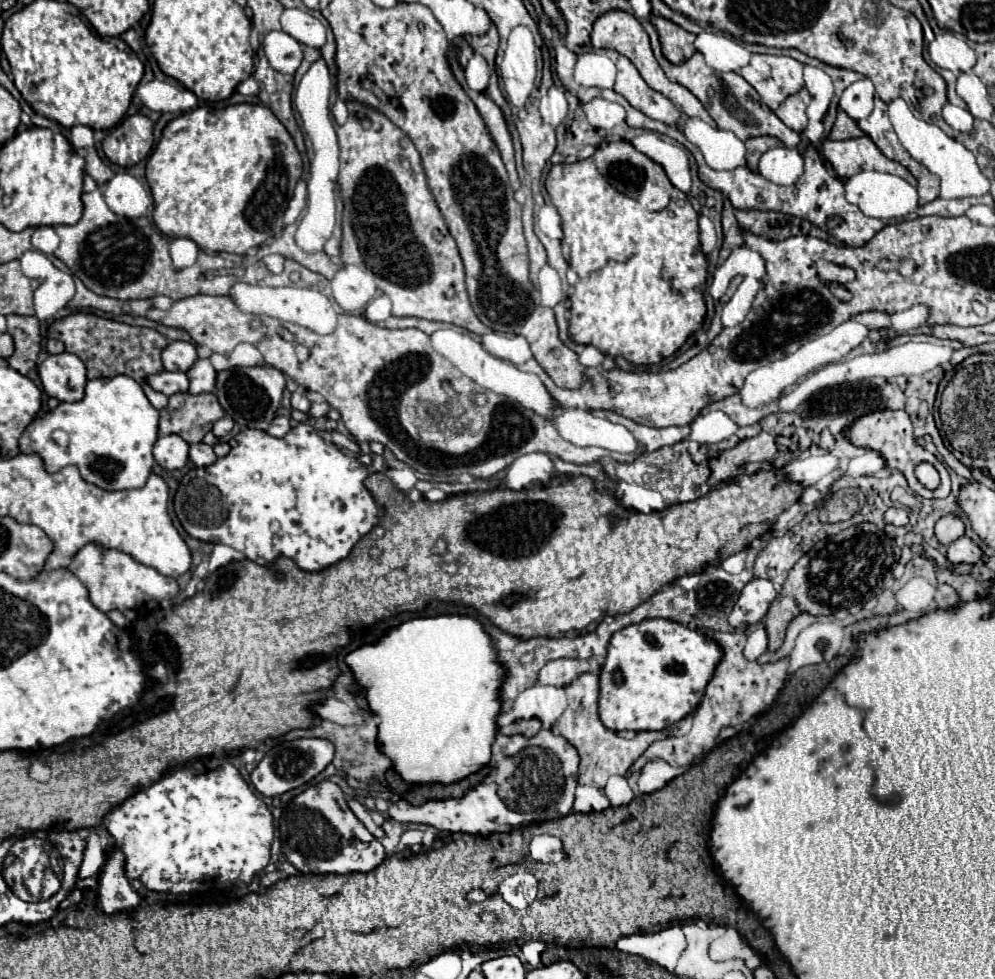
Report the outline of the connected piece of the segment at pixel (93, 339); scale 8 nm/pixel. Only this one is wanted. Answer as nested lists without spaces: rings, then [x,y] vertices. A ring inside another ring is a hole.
[[[74,313],[54,321],[54,339],[60,339],[66,345],[66,351],[78,355],[84,361],[88,379],[128,375],[134,381],[142,383],[144,377],[164,371],[160,355],[168,347],[168,339],[154,329],[132,327],[90,313]]]

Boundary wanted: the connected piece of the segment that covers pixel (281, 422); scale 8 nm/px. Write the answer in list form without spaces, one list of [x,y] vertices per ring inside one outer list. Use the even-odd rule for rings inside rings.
[[[276,417],[276,419],[270,423],[268,433],[270,433],[272,437],[284,437],[284,435],[288,433],[288,429],[290,429],[290,419],[286,419],[286,417]]]

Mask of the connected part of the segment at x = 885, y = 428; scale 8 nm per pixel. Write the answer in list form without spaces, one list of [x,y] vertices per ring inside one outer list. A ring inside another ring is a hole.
[[[876,411],[874,415],[864,415],[862,419],[856,419],[848,429],[846,429],[846,435],[848,439],[858,445],[858,447],[868,447],[868,449],[874,449],[878,451],[884,459],[886,459],[886,465],[890,469],[898,469],[906,475],[908,479],[908,485],[912,491],[916,491],[920,497],[948,497],[950,493],[950,477],[948,477],[948,471],[946,467],[932,455],[928,453],[924,447],[920,447],[912,435],[912,421],[910,417],[904,413],[904,411]],[[918,463],[930,463],[936,467],[936,471],[940,473],[940,485],[936,489],[926,489],[914,475],[914,469]]]

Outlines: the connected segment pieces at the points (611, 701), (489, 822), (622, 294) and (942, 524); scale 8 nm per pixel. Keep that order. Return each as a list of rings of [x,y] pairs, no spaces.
[[[644,619],[616,631],[600,669],[600,721],[612,731],[662,731],[700,703],[722,651],[696,629],[668,619]]]
[[[538,731],[526,739],[522,735],[496,735],[488,777],[462,799],[428,801],[414,807],[405,799],[392,803],[388,815],[402,823],[426,823],[450,833],[490,835],[530,823],[542,823],[564,817],[572,811],[574,789],[578,785],[578,751],[552,731]]]
[[[614,141],[614,143],[600,145],[592,157],[582,159],[582,161],[576,161],[576,163],[558,163],[558,165],[552,165],[552,169],[550,169],[548,177],[546,177],[546,191],[548,191],[554,207],[558,209],[558,213],[562,217],[562,229],[564,229],[564,239],[562,241],[570,247],[570,267],[578,273],[578,281],[574,285],[574,293],[570,295],[570,337],[576,343],[594,345],[604,355],[624,357],[624,359],[628,359],[634,365],[652,365],[652,363],[660,363],[660,359],[664,359],[664,357],[674,355],[682,347],[682,343],[694,331],[698,331],[702,327],[702,319],[706,315],[706,301],[704,301],[704,285],[706,285],[706,277],[708,277],[708,271],[706,271],[706,255],[700,249],[700,239],[698,239],[700,233],[698,233],[696,211],[692,211],[692,207],[688,207],[688,209],[684,207],[684,205],[690,205],[688,203],[688,197],[682,195],[670,183],[670,179],[666,177],[664,169],[656,161],[652,161],[644,153],[636,151],[634,145],[628,143],[628,141]]]
[[[946,515],[942,517],[938,523],[936,523],[936,539],[942,543],[942,545],[950,545],[952,541],[956,541],[958,537],[964,535],[964,525],[958,517],[952,517],[952,515]]]

